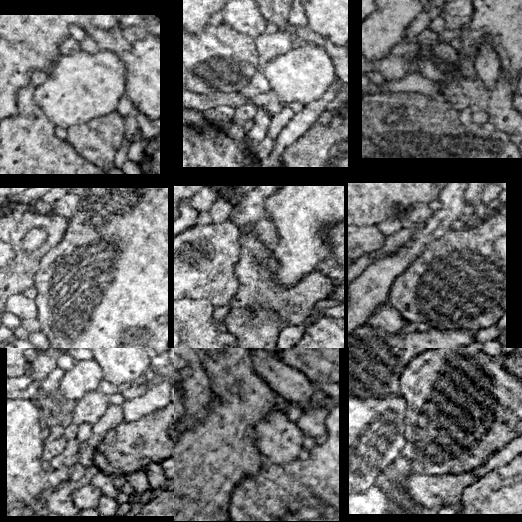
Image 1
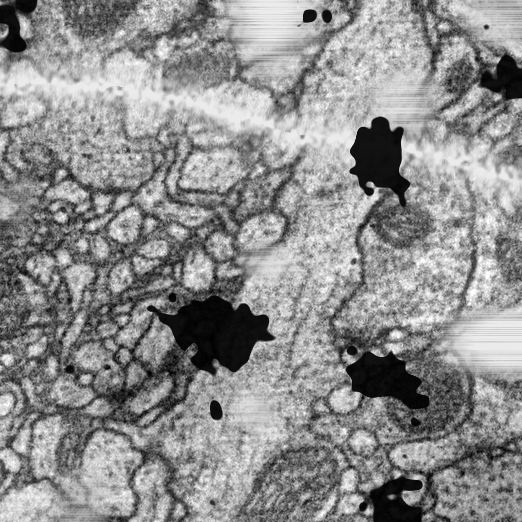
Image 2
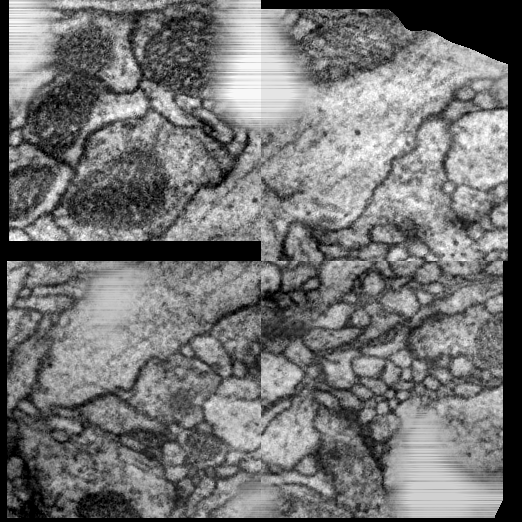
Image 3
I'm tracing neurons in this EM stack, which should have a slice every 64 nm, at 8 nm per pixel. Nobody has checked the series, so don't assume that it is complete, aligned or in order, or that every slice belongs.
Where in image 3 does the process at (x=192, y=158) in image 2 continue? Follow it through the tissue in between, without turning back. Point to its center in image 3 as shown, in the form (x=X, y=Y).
(x=268, y=377)

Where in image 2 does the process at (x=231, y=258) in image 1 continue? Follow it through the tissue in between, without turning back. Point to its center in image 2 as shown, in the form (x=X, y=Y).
(x=458, y=66)

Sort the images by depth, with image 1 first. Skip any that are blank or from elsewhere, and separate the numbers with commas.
1, 3, 2

